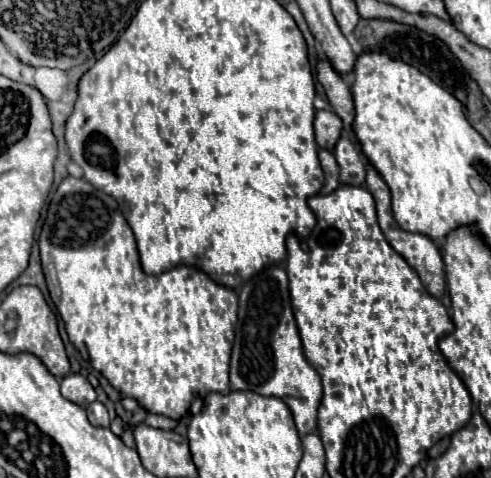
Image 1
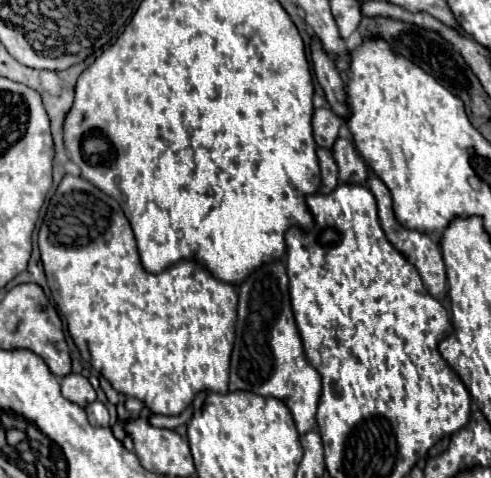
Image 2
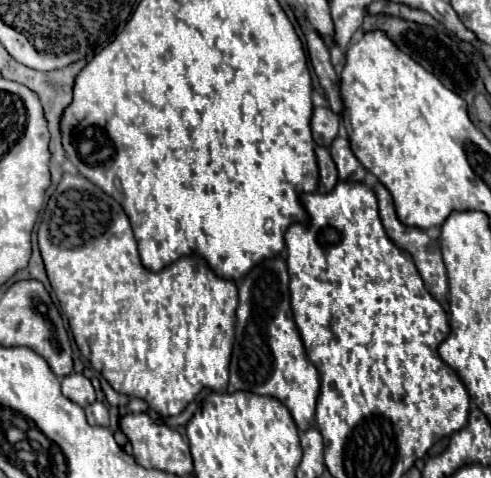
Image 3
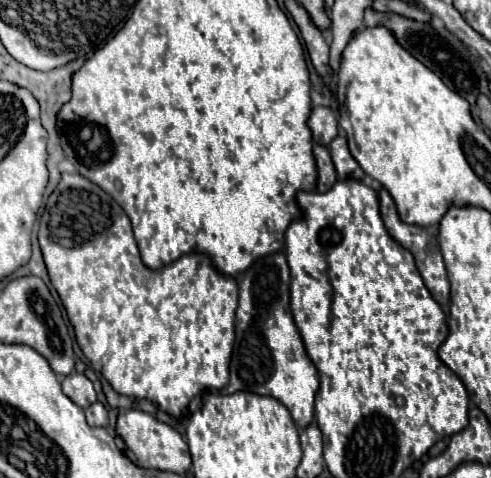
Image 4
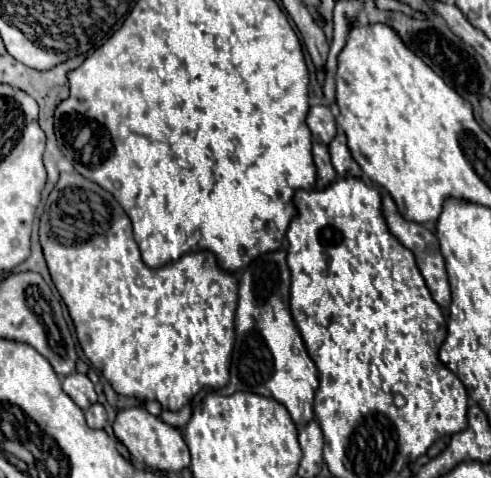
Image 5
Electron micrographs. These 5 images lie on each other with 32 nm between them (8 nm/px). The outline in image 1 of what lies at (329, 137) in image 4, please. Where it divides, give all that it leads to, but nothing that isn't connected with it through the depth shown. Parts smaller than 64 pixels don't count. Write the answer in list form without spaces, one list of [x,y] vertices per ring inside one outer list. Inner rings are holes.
[[[320,110],[316,112],[314,130],[316,130],[318,146],[334,152],[336,140],[340,138],[340,132],[342,132],[342,120],[332,110]]]

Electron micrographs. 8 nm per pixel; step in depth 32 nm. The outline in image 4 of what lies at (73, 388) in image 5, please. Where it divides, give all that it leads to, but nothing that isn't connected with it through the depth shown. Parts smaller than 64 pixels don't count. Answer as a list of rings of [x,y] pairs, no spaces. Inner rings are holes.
[[[78,372],[64,376],[62,392],[80,408],[88,408],[90,404],[96,402],[96,392],[94,392],[92,382],[84,374],[78,374]]]

